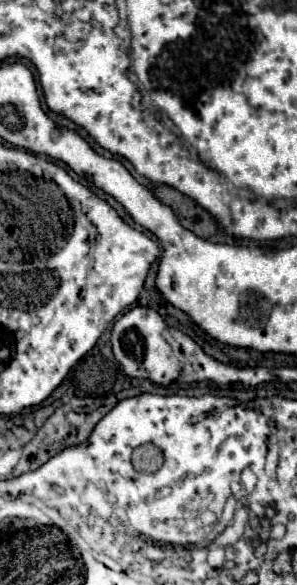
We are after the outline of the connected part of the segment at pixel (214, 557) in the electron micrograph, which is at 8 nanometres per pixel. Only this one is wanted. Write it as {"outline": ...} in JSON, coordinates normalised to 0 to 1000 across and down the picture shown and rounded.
{"outline":[[[727,930],[707,933],[700,935],[697,961],[714,971],[741,973],[761,962],[758,940]]]}

